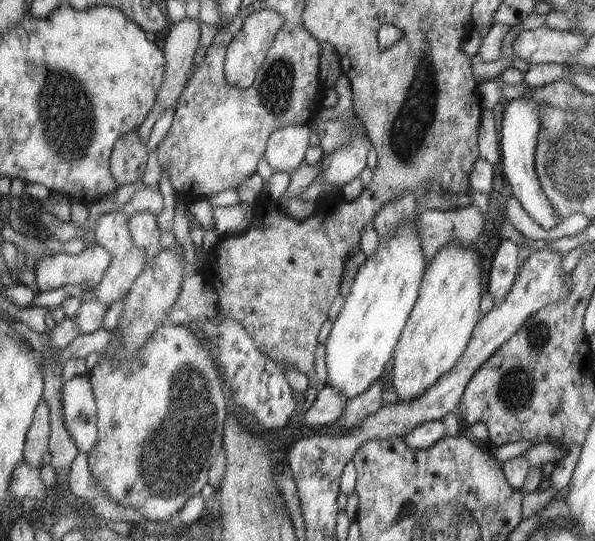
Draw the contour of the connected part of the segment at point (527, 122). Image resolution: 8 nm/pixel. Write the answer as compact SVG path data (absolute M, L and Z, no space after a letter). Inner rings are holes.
M510 100L504 102L503 109L500 131L503 175L512 187L513 195L521 207L535 220L535 223L544 230L554 229L562 221L562 217L548 199L548 194L542 189L536 167L538 140L542 129L542 113L538 111L537 101Z

